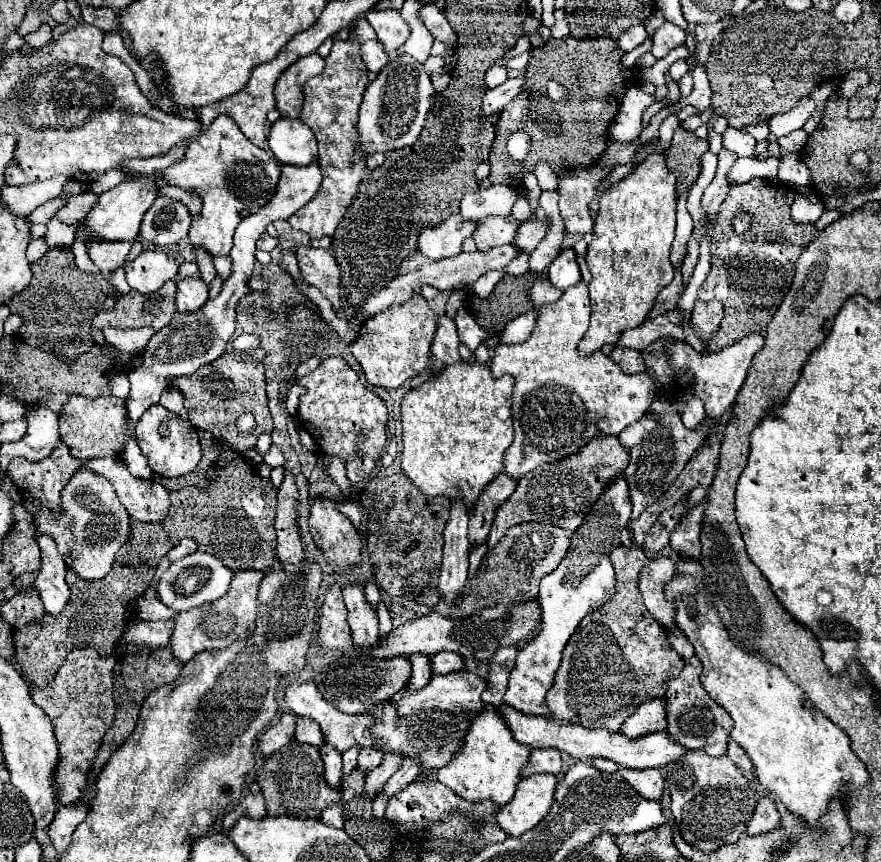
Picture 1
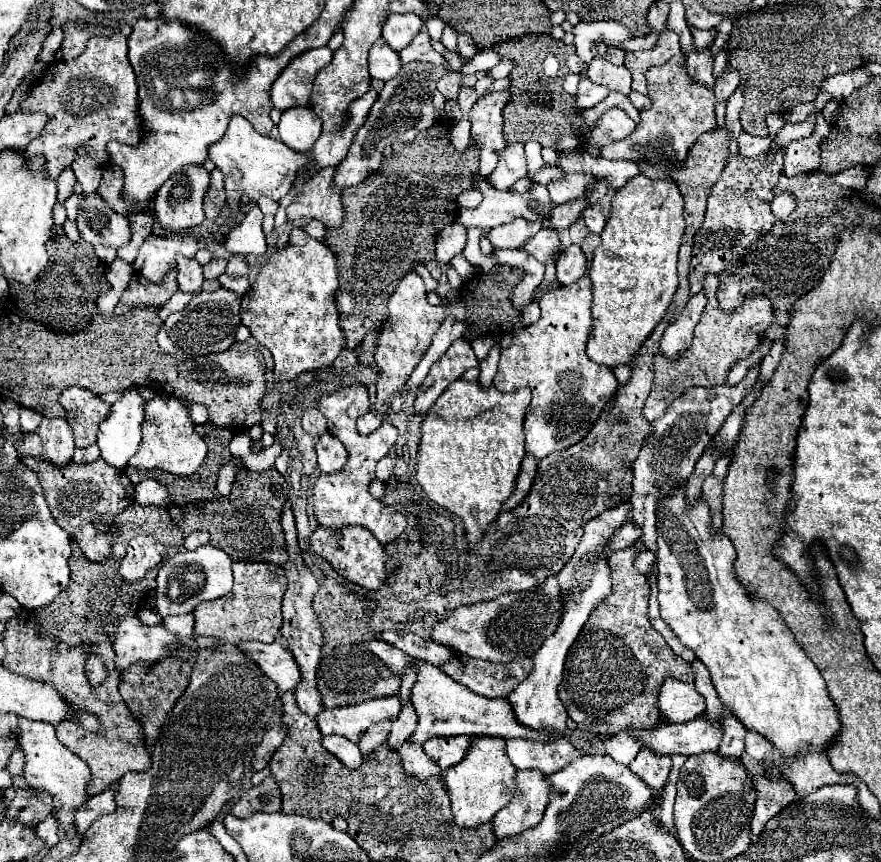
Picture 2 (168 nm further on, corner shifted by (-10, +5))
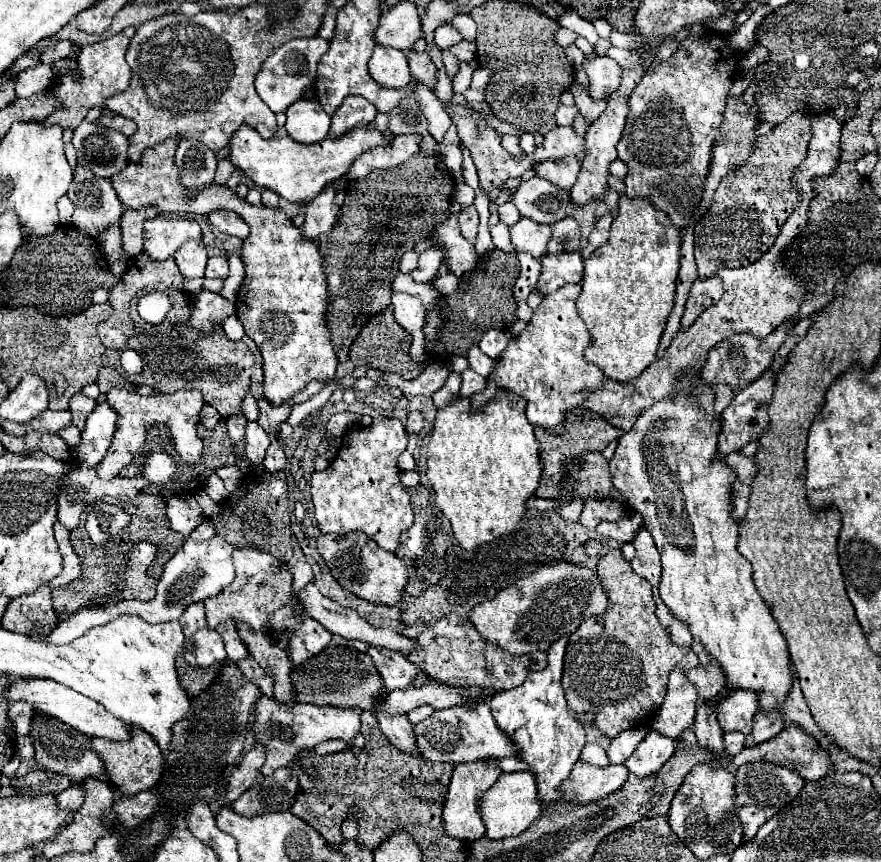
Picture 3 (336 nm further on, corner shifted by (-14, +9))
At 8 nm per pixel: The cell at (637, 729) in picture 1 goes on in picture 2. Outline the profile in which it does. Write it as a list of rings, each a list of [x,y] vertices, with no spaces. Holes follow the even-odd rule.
[[[666,679],[658,695],[660,713],[670,723],[686,723],[704,713],[704,697],[692,687],[678,679]]]

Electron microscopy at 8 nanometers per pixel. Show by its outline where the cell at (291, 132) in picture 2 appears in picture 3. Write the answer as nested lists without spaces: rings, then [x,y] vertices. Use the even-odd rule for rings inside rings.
[[[300,99],[286,109],[286,131],[298,143],[322,141],[330,129],[330,117],[316,99]]]

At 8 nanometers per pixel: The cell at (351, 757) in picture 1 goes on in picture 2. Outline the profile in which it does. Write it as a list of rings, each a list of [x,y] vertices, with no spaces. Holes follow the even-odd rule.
[[[382,721],[382,723],[374,723],[366,729],[366,733],[362,735],[358,747],[362,751],[362,755],[370,753],[374,747],[382,745],[386,741],[386,737],[390,735],[390,721]]]

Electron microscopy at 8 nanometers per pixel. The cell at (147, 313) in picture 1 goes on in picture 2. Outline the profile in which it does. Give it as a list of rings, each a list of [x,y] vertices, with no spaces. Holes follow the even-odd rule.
[[[174,269],[168,271],[160,283],[146,281],[140,273],[134,273],[128,287],[122,291],[120,301],[116,303],[116,313],[122,315],[124,311],[128,311],[132,307],[140,307],[140,305],[160,307],[174,295],[176,287],[178,285],[176,285],[176,271]]]

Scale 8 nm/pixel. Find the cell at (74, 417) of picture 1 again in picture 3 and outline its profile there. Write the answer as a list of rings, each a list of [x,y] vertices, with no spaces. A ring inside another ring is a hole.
[[[76,393],[72,399],[70,399],[70,413],[72,413],[72,423],[82,431],[84,425],[86,425],[86,419],[88,415],[92,413],[92,409],[96,409],[98,401],[96,399],[90,399],[86,397],[84,393]]]

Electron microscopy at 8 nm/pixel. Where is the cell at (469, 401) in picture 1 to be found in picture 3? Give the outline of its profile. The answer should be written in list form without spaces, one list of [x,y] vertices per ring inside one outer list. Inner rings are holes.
[[[498,389],[494,399],[482,407],[474,407],[470,397],[458,395],[436,411],[426,477],[436,491],[436,505],[450,519],[462,549],[470,551],[508,535],[526,513],[524,501],[538,487],[538,443],[524,409],[520,395]]]

